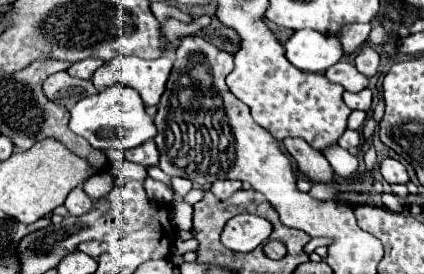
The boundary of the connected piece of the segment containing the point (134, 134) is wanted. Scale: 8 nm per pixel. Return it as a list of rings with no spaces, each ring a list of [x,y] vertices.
[[[122,84],[108,86],[94,96],[86,96],[78,100],[70,108],[70,130],[76,136],[82,136],[84,140],[88,140],[90,146],[98,150],[108,150],[108,148],[128,150],[156,136],[154,120],[144,112],[140,94],[134,88],[122,86]]]

